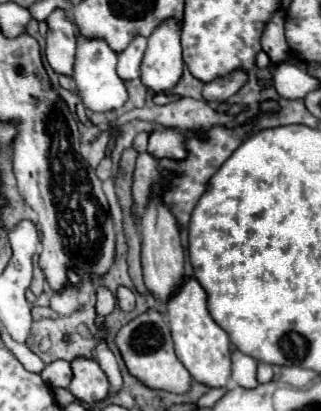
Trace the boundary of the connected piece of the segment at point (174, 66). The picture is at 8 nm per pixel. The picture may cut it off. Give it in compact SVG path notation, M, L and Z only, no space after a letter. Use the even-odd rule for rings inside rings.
M170 17L160 23L148 37L140 79L154 93L164 93L178 83L182 67L180 21Z

